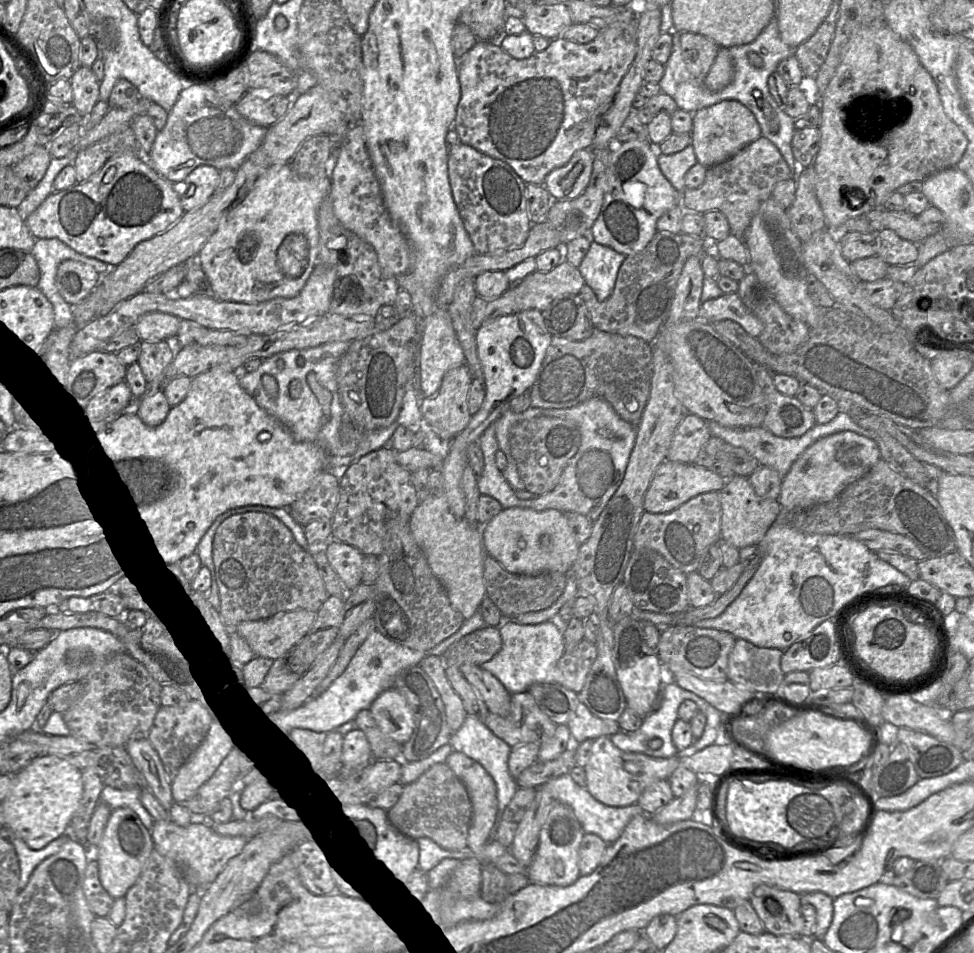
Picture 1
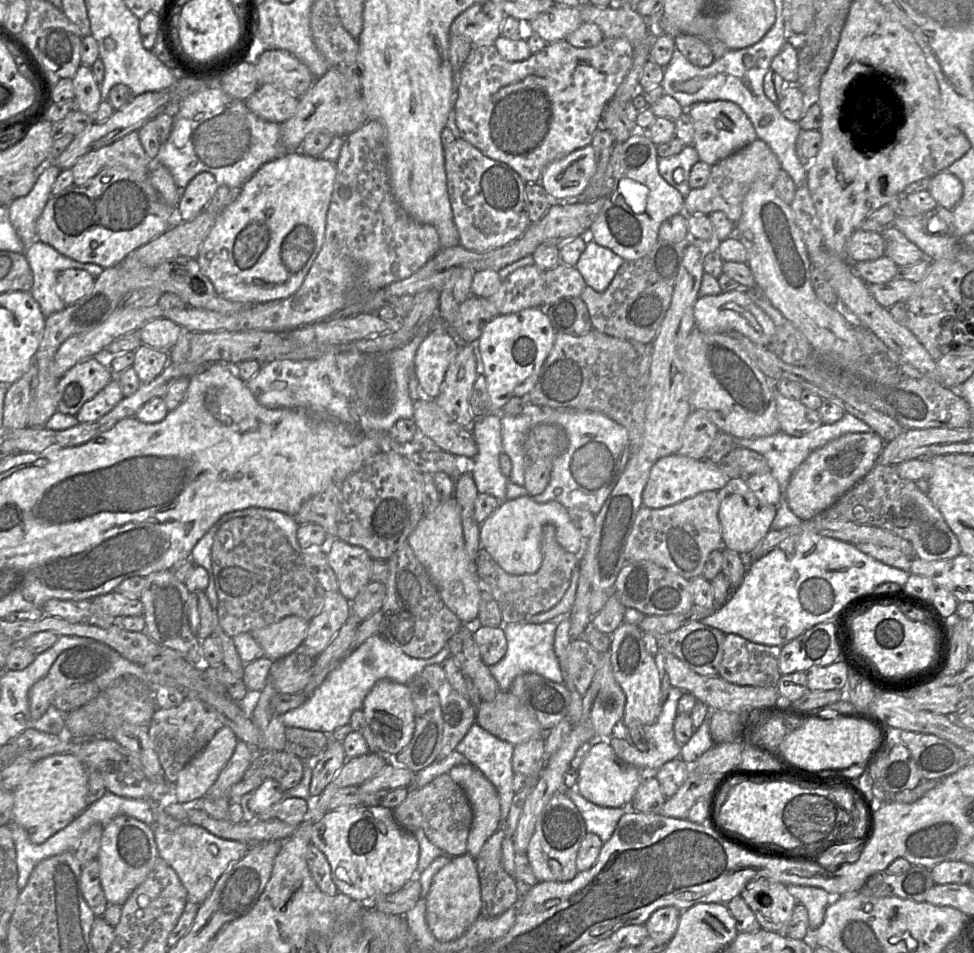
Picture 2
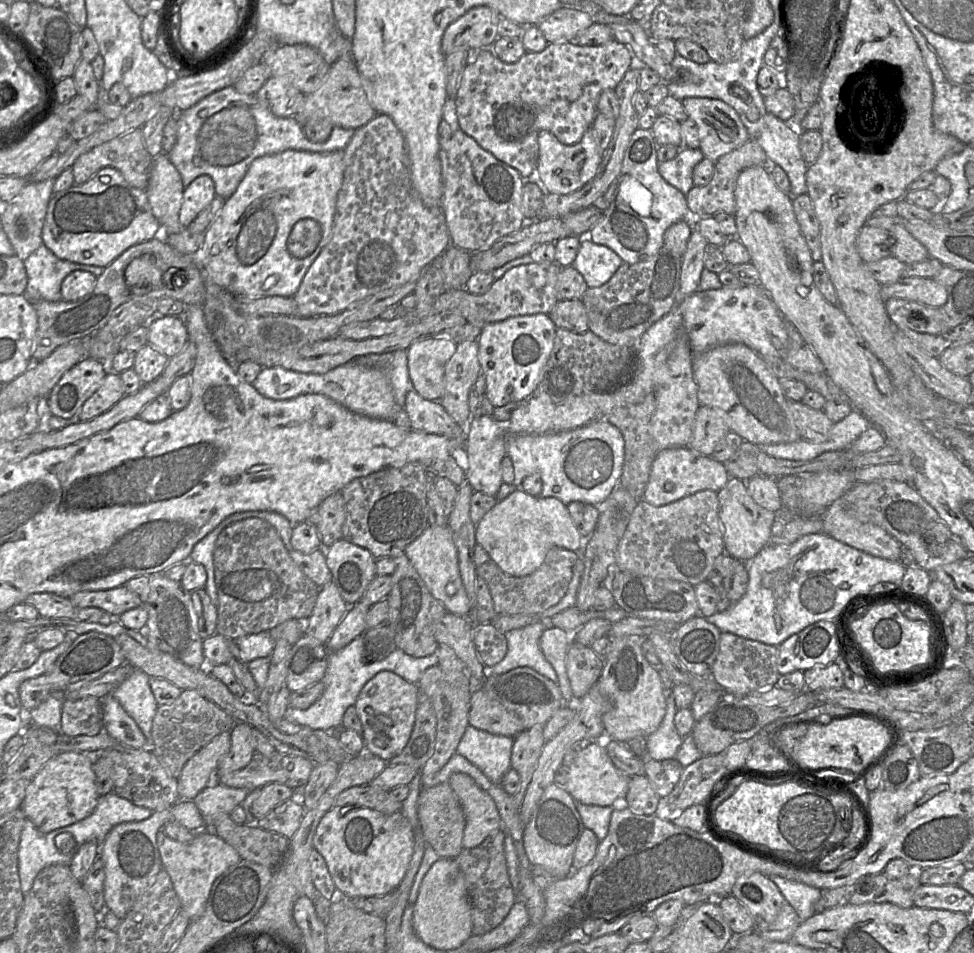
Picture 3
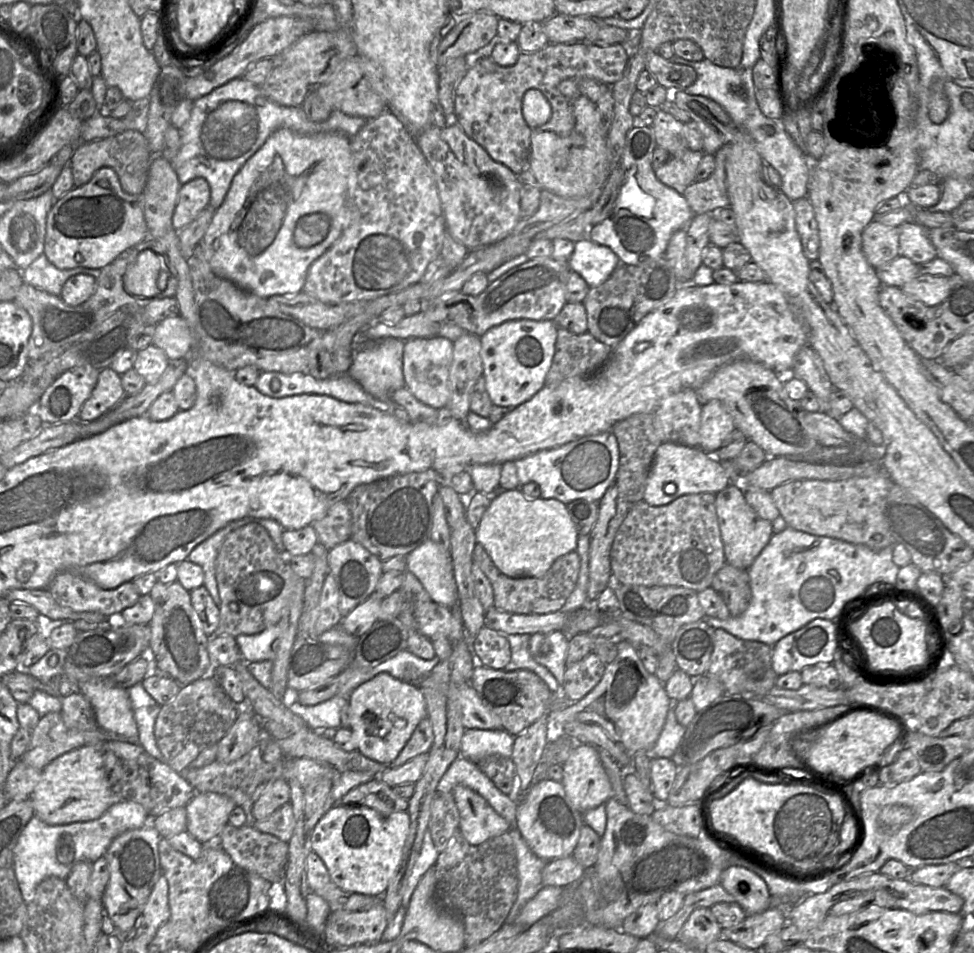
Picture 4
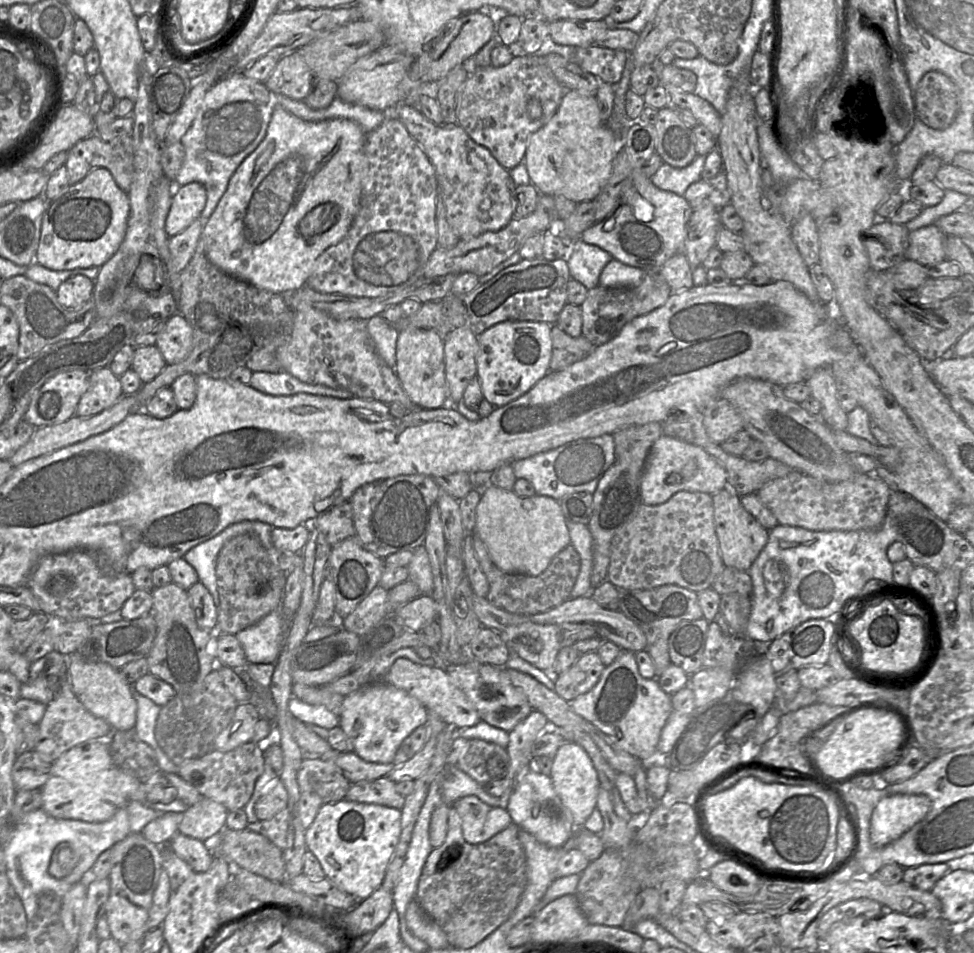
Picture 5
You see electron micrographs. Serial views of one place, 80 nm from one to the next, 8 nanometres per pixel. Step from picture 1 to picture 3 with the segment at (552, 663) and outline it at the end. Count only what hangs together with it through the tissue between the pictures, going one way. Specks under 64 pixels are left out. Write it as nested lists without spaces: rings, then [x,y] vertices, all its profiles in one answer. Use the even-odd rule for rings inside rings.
[[[538,621],[523,628],[506,632],[505,634],[508,642],[507,654],[498,664],[492,667],[487,667],[487,675],[504,674],[518,667],[530,667],[554,683],[559,684],[557,673],[555,672],[553,666],[545,658],[539,644],[543,632],[549,626],[552,626],[549,624],[549,621]]]

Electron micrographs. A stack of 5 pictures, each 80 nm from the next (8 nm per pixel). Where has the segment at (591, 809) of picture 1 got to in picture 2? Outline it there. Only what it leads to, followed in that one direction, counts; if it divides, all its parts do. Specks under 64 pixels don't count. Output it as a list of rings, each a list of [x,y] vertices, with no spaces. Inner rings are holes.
[[[575,789],[565,791],[580,812],[587,832],[597,835],[603,843],[608,842],[628,807],[601,807],[586,800]]]

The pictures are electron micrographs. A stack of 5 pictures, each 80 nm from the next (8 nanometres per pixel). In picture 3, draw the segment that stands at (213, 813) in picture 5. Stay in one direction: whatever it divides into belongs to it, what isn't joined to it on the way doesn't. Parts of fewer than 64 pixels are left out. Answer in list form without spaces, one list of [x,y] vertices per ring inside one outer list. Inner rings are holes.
[[[221,784],[203,789],[193,802],[205,821],[206,831],[214,832],[214,821],[218,815],[230,814],[250,792],[244,788],[233,788]]]

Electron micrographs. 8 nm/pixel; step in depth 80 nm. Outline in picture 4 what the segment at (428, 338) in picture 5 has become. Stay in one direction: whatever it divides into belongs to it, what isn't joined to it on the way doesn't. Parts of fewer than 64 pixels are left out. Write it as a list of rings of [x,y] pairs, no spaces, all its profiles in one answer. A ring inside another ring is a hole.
[[[416,337],[405,340],[403,350],[403,376],[405,387],[422,403],[443,409],[449,400],[449,368],[453,342],[445,337]]]

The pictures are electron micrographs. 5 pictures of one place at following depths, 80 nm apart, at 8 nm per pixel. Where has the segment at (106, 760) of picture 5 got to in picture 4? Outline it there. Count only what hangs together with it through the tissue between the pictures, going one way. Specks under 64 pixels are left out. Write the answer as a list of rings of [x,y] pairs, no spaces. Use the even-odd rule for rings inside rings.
[[[94,744],[66,752],[45,766],[39,782],[29,797],[34,815],[49,825],[95,820],[114,802],[121,799],[107,782],[103,752]]]

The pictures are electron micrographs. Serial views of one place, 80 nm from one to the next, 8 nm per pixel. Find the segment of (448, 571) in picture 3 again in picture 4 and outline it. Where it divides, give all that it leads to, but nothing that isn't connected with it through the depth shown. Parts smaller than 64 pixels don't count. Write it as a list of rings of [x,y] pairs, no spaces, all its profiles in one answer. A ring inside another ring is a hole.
[[[429,538],[416,549],[406,555],[407,570],[412,572],[422,583],[425,590],[432,600],[447,608],[453,608],[458,602],[457,585],[452,572],[445,572],[444,575],[439,571],[439,548]]]

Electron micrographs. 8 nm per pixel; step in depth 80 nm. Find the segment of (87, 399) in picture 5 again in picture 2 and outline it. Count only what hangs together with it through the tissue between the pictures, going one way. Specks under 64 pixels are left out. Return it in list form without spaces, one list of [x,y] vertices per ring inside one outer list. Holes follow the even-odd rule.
[[[117,375],[92,399],[88,400],[76,414],[79,423],[94,422],[112,410],[124,395]]]

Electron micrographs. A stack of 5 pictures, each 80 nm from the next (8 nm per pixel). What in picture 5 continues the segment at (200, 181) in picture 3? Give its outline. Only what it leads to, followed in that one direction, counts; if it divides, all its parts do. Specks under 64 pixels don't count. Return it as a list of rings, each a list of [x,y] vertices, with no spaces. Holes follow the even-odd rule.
[[[200,182],[175,187],[171,207],[165,222],[169,237],[180,234],[198,219],[206,205],[207,192]]]

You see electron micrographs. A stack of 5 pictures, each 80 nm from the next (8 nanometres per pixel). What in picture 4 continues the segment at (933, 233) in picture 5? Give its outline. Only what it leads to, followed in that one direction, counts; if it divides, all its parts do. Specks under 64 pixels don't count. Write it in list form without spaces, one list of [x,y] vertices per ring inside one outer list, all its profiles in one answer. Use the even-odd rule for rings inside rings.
[[[907,221],[897,228],[899,256],[909,258],[915,264],[926,263],[937,257],[936,249],[928,235],[928,228],[915,221]]]

